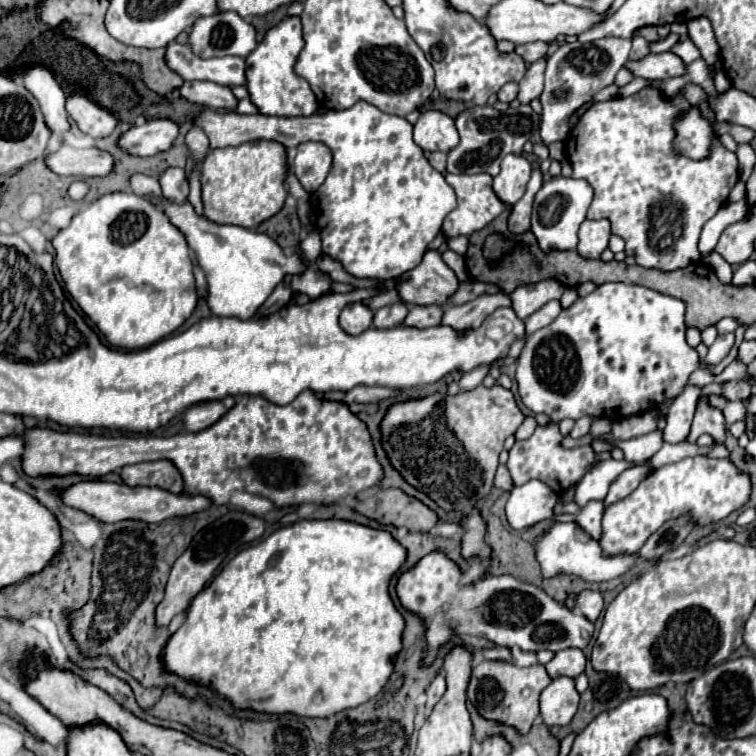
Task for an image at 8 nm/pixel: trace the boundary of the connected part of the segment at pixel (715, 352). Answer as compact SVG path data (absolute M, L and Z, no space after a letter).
M726 333L726 335L718 335L718 339L712 343L710 351L708 351L708 363L718 365L720 361L724 361L730 353L730 349L734 347L734 333Z

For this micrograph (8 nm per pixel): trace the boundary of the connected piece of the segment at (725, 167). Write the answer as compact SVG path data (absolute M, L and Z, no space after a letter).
M644 87L630 97L594 103L578 119L566 139L566 153L574 167L574 177L586 179L594 189L588 219L608 219L612 233L626 241L626 253L634 255L636 263L642 267L674 271L696 263L700 259L700 229L728 201L728 193L738 179L738 159L722 145L720 139L712 141L708 159L684 159L684 155L676 155L676 151L672 151L672 139L676 137L672 123L676 123L688 107L692 105L682 91L674 97L666 97L656 87Z

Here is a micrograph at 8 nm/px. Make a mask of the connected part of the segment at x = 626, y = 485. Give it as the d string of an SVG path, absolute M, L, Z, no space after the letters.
M640 463L634 467L628 467L626 471L622 471L610 485L608 495L604 499L604 505L608 507L608 503L618 503L620 499L626 499L642 481L644 475L652 473L652 465L650 463Z

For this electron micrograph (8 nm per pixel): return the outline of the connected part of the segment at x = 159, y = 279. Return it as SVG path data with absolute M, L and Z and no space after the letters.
M126 191L102 195L84 211L78 211L70 225L52 239L52 245L56 249L58 271L70 297L96 323L100 333L114 347L148 347L178 329L196 307L198 295L188 243L184 235L168 221L164 211L152 205L146 197Z

